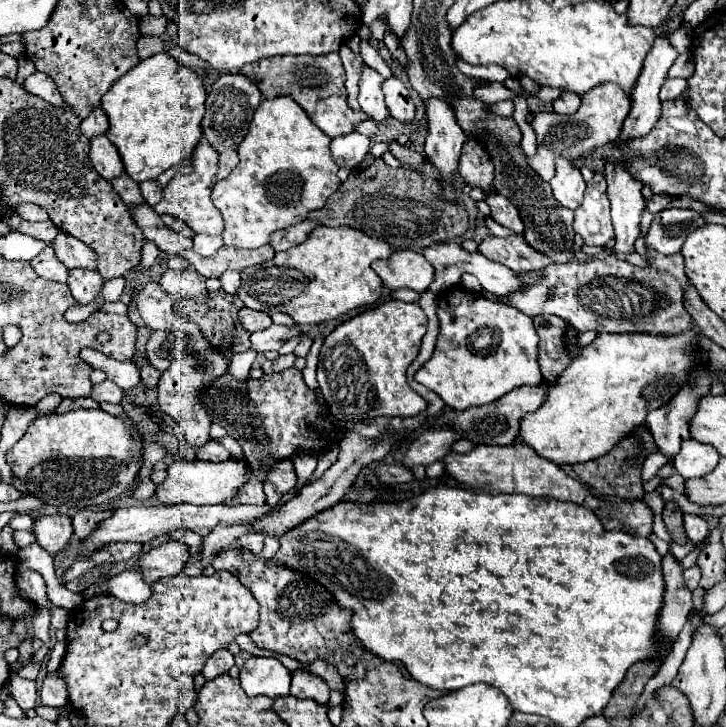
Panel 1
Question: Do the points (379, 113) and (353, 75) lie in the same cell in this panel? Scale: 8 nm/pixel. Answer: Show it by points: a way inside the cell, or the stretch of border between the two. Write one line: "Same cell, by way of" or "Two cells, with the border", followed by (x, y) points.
Two cells, with the border (360, 110), (360, 105), (358, 102), (358, 82), (360, 79), (360, 72), (362, 71), (364, 64)

